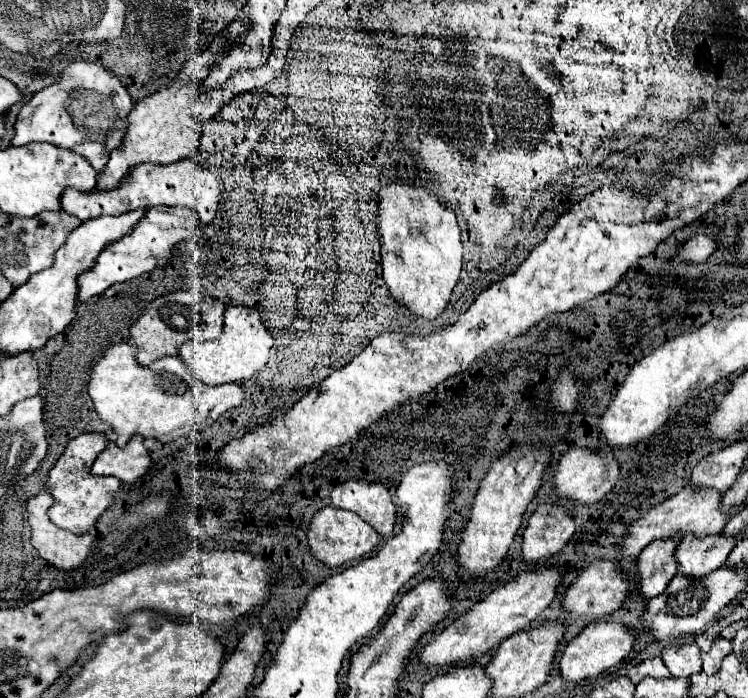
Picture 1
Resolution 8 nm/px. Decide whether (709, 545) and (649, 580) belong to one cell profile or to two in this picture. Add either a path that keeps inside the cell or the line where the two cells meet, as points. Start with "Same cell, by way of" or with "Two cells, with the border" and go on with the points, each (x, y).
Two cells, with the border (679, 571), (677, 560), (675, 557), (675, 551), (678, 547), (678, 544), (680, 543), (681, 536)

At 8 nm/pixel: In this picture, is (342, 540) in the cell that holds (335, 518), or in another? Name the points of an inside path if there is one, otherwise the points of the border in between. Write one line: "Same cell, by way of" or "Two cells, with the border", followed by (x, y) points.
Same cell, by way of (339, 530)

